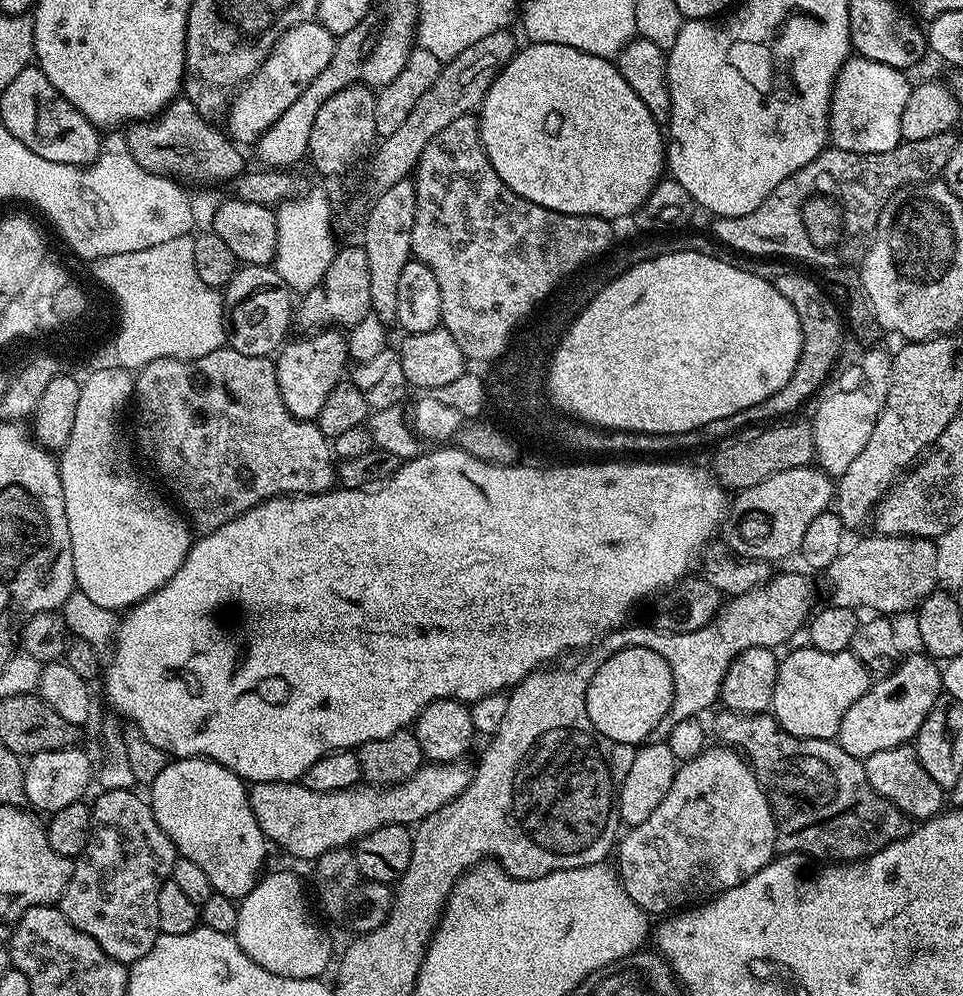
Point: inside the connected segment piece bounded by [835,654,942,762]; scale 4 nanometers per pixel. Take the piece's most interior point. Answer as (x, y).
(890, 714)

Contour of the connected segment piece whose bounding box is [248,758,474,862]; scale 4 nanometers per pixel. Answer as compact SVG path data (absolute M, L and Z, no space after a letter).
M460 758L448 763L425 762L421 764L415 774L403 780L401 784L377 786L361 782L355 788L334 790L333 792L310 790L303 782L252 784L248 801L254 810L254 818L258 822L258 826L275 847L277 844L278 847L285 848L290 855L297 856L300 860L315 862L322 854L326 854L330 850L355 845L357 840L361 840L374 830L385 828L391 824L415 826L430 814L434 814L434 810L442 810L442 806L446 806L454 798L458 798L458 794L462 794L462 790L466 790L466 786L470 786L474 768L471 763L469 765L463 763L466 762Z

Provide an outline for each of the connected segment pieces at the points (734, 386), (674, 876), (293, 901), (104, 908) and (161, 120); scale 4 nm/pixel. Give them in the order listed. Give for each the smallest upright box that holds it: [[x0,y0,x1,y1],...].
[[546,250,804,436],[618,747,777,914],[233,872,332,979],[58,789,178,966],[126,98,245,184]]

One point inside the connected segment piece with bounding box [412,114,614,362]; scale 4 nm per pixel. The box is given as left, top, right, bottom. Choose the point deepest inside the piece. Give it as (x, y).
(495, 255)

